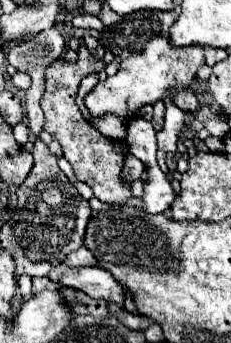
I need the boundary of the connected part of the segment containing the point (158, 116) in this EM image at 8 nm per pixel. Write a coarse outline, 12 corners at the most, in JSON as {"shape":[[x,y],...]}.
{"shape":[[164,103],[153,105],[151,123],[156,132],[163,127]]}

